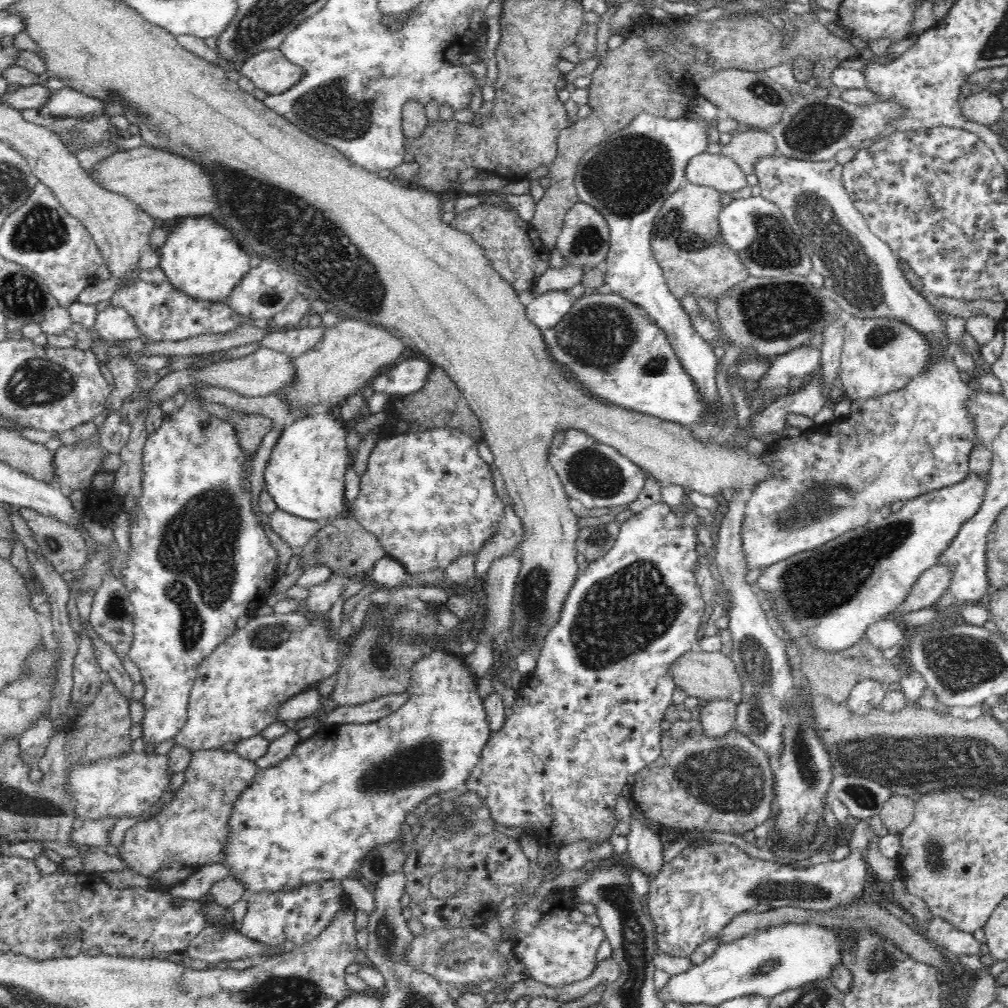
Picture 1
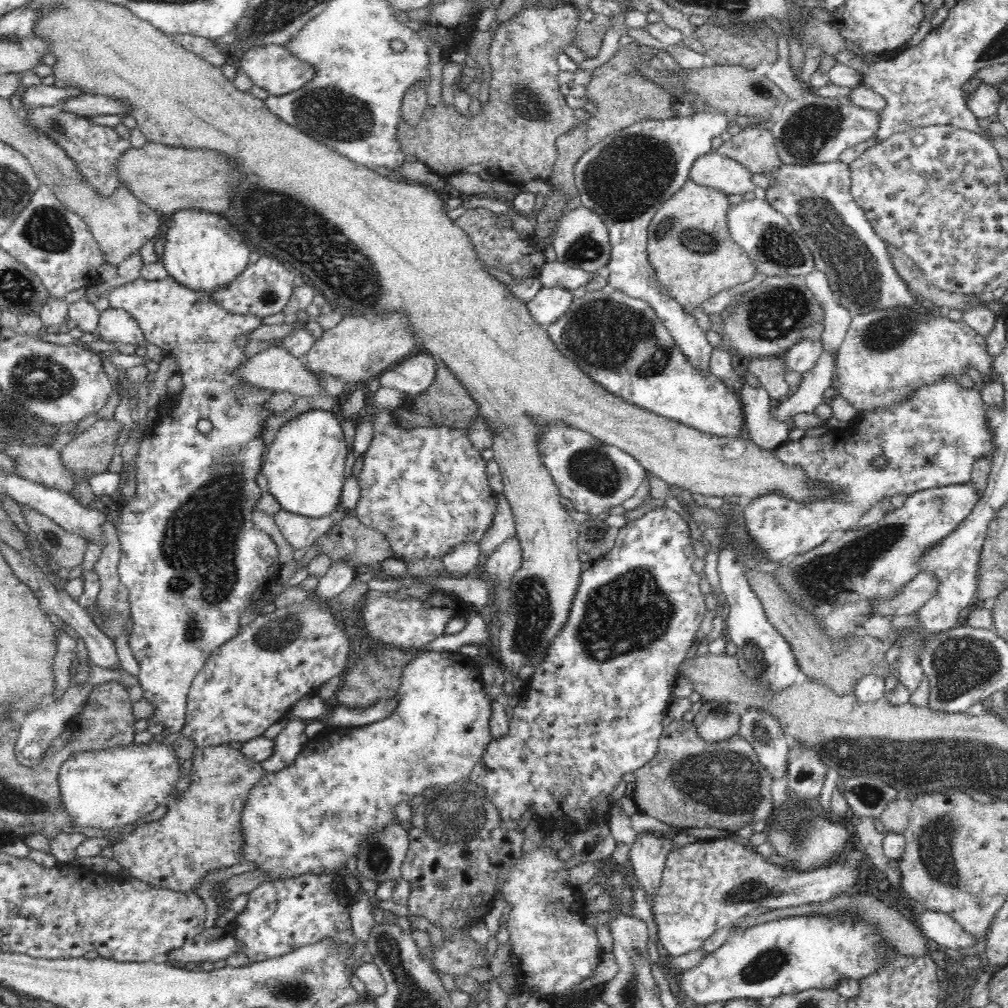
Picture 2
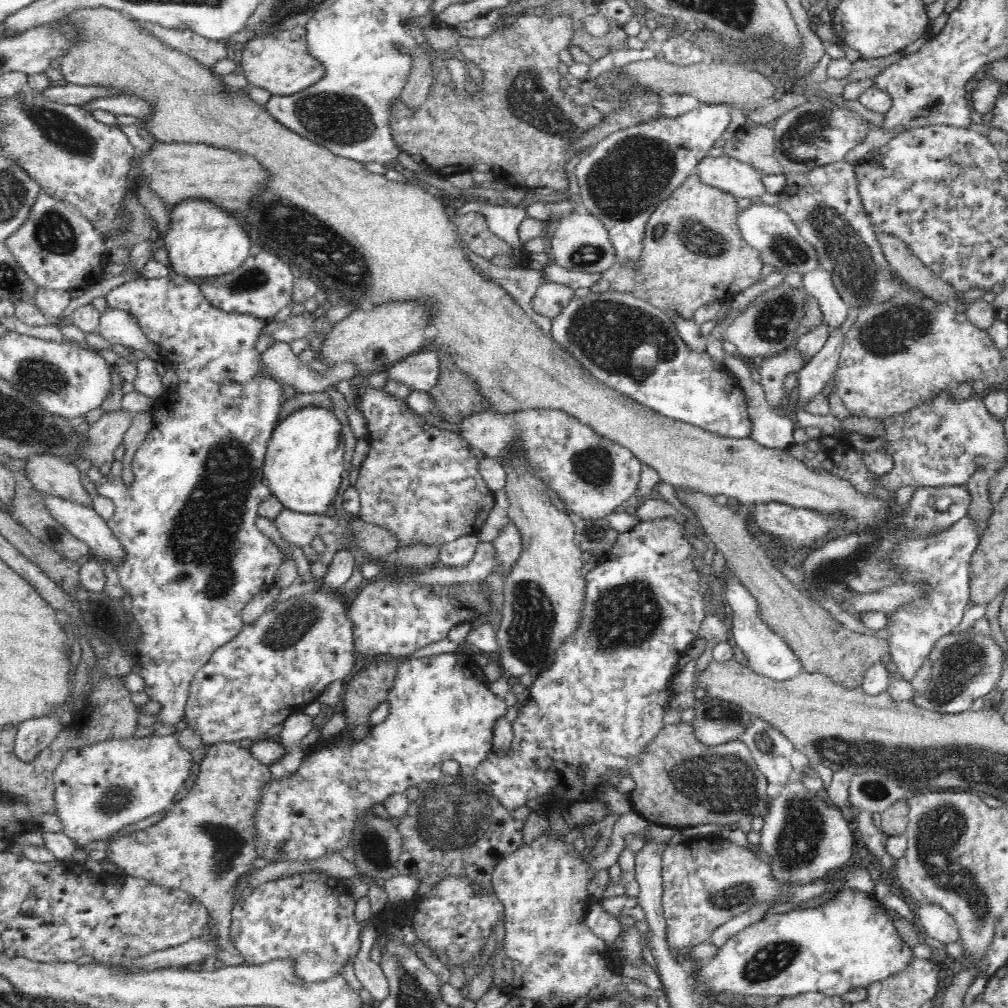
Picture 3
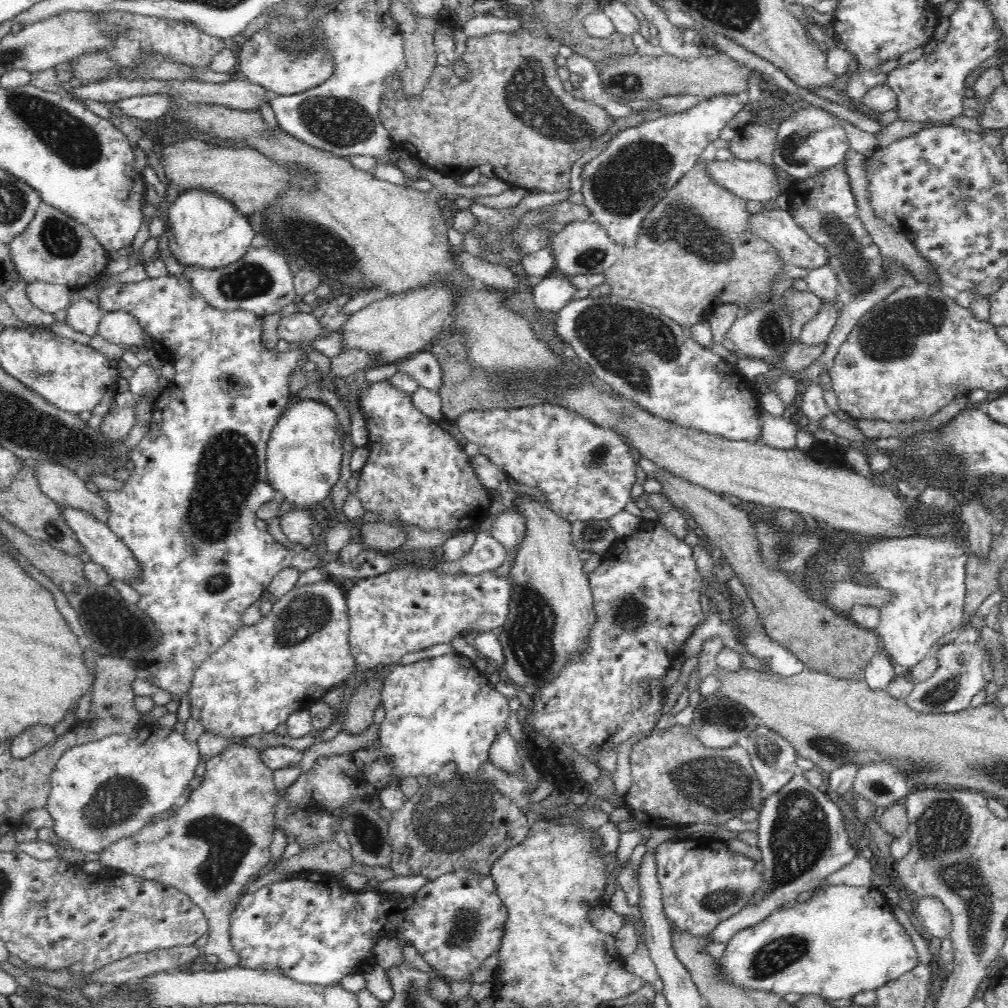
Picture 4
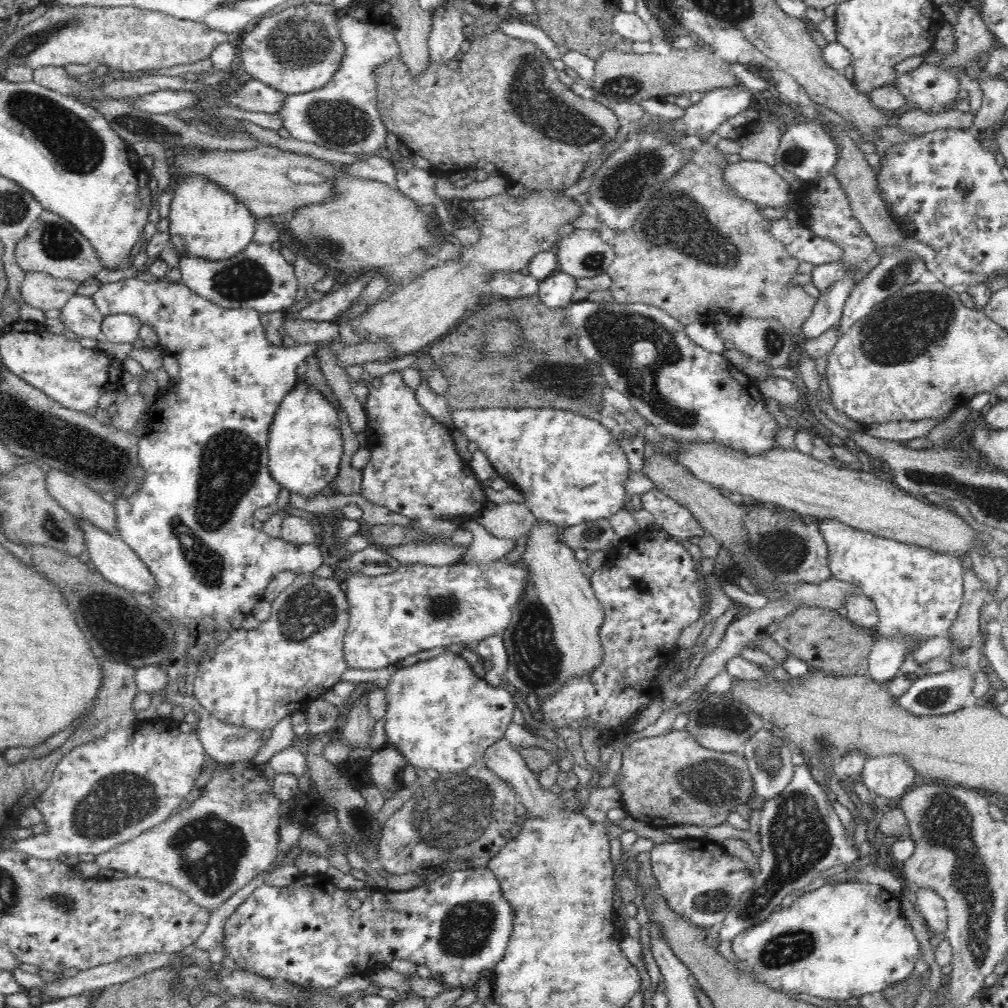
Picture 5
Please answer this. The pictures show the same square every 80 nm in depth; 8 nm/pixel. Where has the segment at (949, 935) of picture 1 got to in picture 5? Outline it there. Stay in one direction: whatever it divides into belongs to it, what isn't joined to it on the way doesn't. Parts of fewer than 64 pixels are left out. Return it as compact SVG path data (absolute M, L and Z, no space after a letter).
M920 889L914 896L915 908L926 921L931 935L946 935L948 911L945 900L930 889Z

